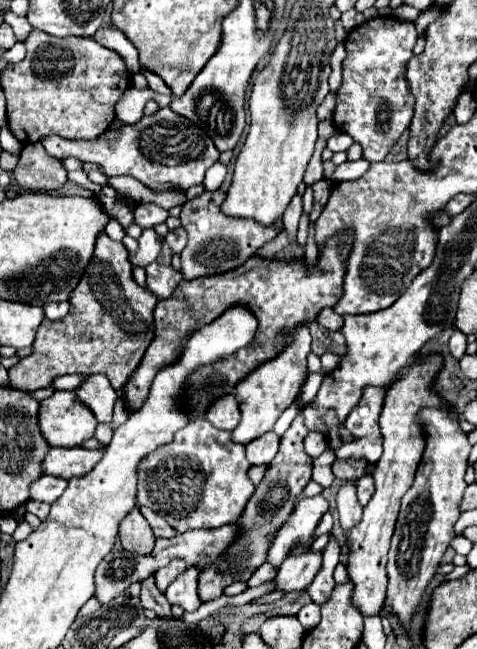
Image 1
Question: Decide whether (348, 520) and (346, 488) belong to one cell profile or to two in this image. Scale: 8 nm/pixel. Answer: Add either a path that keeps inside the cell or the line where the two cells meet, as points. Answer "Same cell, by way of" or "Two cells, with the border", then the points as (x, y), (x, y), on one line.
Same cell, by way of (345, 504)

